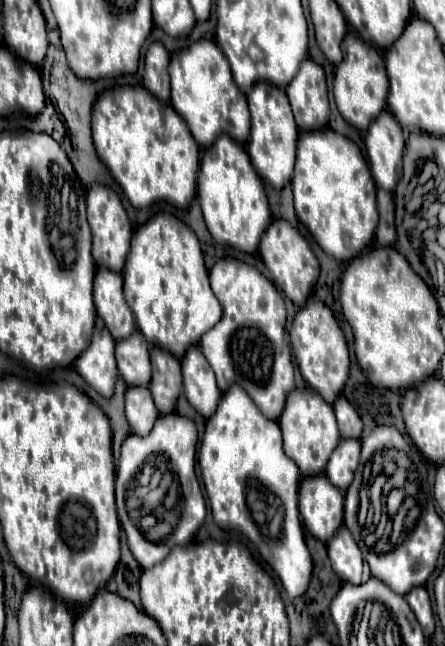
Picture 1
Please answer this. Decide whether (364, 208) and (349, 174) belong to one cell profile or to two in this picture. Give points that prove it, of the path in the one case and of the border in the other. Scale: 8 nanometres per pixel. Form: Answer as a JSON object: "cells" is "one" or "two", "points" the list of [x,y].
{"cells":"one","points":[[361,197],[355,191]]}

